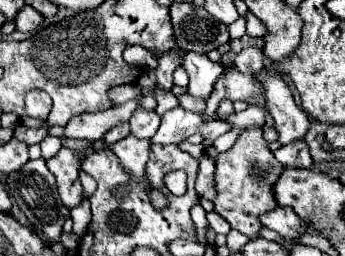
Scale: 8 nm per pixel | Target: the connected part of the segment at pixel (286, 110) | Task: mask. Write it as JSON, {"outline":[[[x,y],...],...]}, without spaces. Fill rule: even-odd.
{"outline":[[[266,68],[254,76],[254,80],[264,88],[264,100],[266,106],[276,122],[278,142],[288,144],[292,140],[300,140],[308,132],[308,116],[300,106],[296,106],[292,92],[284,78],[276,72],[268,72]]]}

